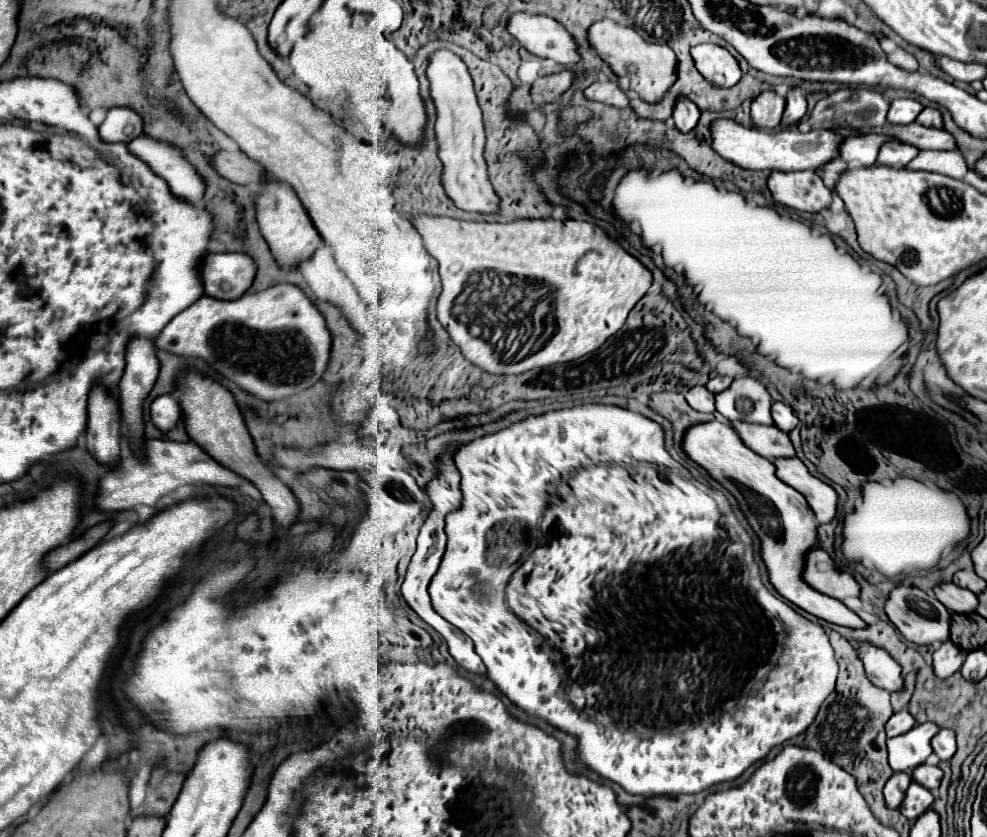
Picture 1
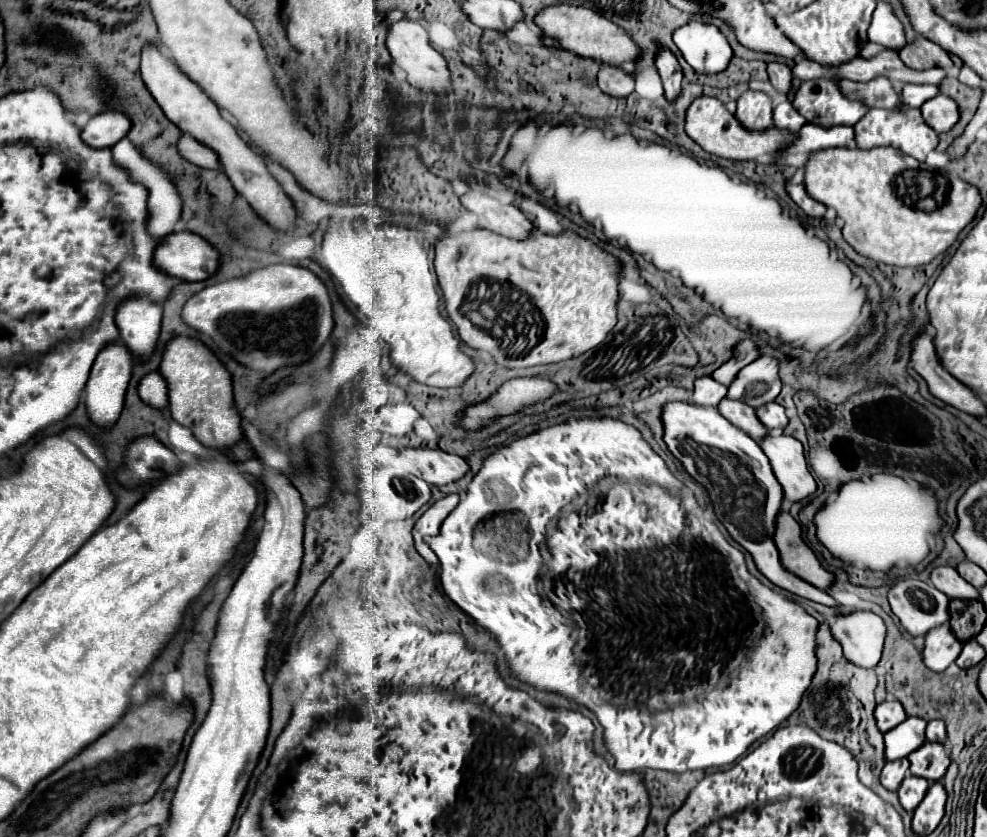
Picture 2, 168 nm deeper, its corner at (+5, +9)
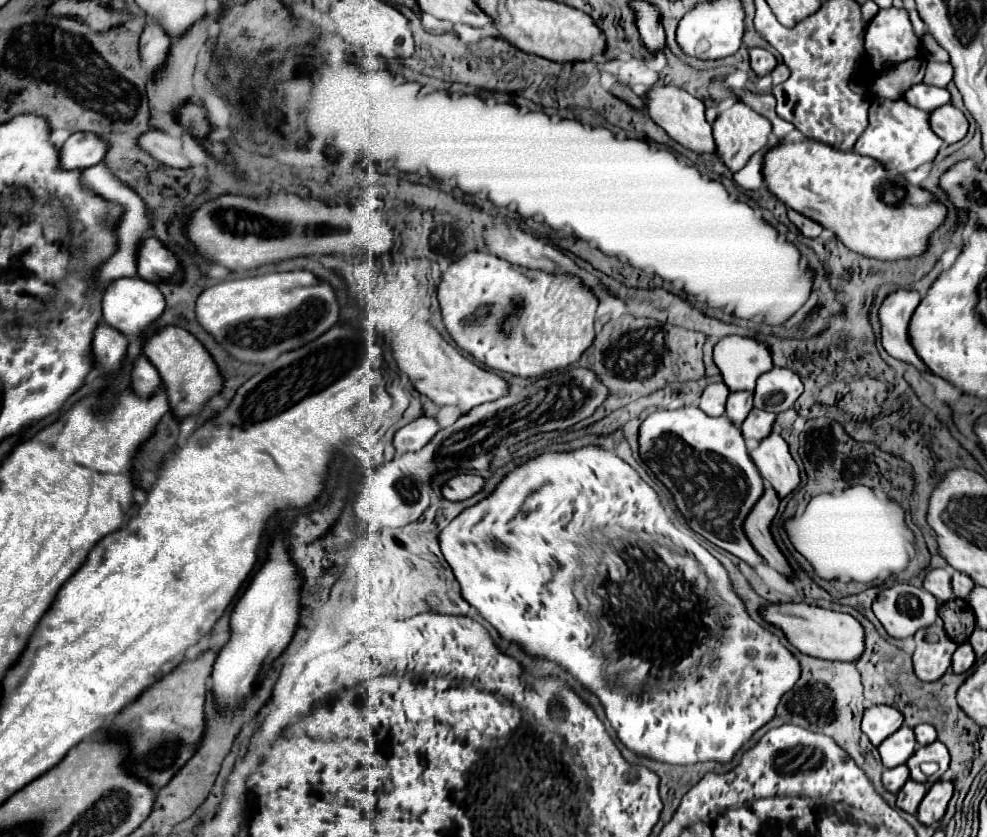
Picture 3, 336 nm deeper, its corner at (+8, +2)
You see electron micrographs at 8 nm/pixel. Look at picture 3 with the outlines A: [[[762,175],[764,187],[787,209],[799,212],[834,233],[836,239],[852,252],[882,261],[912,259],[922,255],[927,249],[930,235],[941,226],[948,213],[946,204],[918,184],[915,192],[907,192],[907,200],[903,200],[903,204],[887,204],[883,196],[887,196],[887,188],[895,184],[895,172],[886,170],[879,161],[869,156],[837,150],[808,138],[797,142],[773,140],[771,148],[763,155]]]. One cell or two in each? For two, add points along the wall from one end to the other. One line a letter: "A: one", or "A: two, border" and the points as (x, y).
A: one

